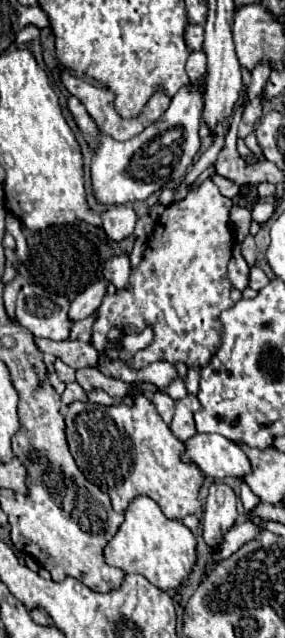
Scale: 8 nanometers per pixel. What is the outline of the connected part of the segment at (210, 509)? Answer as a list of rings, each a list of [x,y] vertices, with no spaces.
[[[213,484],[205,502],[205,522],[203,522],[203,538],[207,546],[213,546],[229,526],[233,526],[237,518],[235,508],[235,492],[225,484]]]

